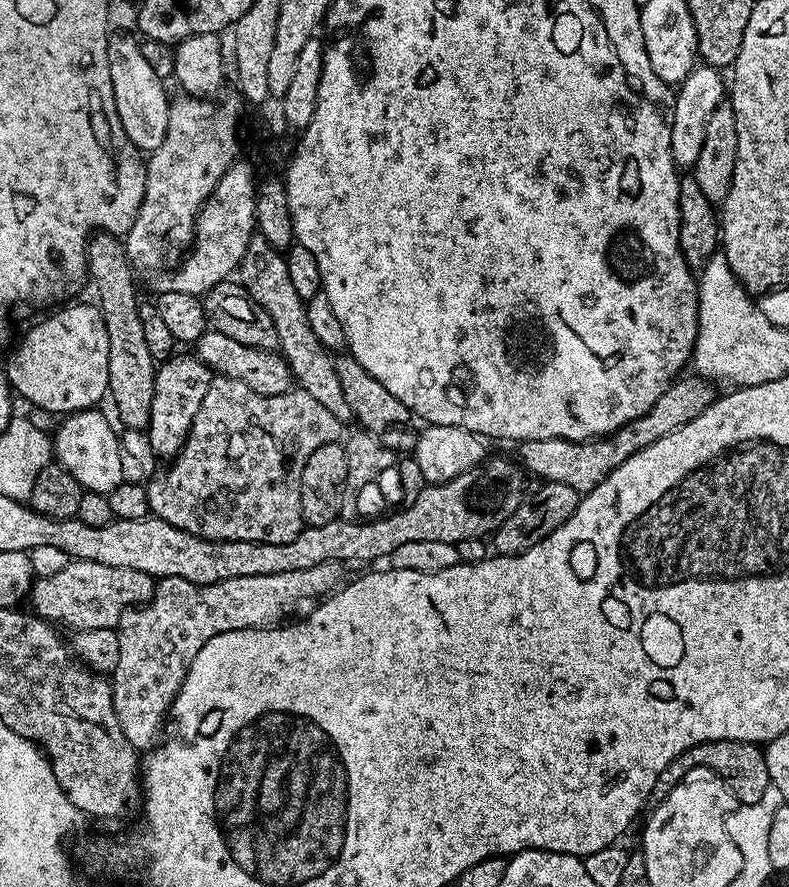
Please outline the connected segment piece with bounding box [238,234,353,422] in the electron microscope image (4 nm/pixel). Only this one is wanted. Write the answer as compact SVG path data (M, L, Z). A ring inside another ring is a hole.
M259 234L253 235L248 244L248 252L242 258L238 269L238 283L247 290L251 300L258 302L258 306L262 306L266 314L270 314L274 330L278 330L278 351L287 362L299 391L314 398L321 413L334 414L334 418L342 422L351 421L353 414L345 395L342 394L342 382L338 382L338 370L333 353L324 348L322 342L318 342L318 337L314 335L314 329L310 327L310 322L306 318L306 302L298 298L298 293L290 282L290 273L286 270L284 257L285 253L270 246L266 238Z

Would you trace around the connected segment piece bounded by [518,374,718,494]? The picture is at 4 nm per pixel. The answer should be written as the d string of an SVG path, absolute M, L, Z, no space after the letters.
M699 374L688 375L673 380L662 398L658 398L658 402L654 402L646 414L626 422L626 426L614 430L609 436L598 436L590 440L538 438L519 441L520 467L529 477L537 476L537 481L570 486L581 494L592 492L609 474L618 470L626 458L634 458L638 450L646 450L646 446L654 446L658 438L666 438L666 434L686 426L686 422L698 418L698 414L702 414L702 410L709 408L712 401L717 399L718 392L712 389L715 388L713 381L706 380Z

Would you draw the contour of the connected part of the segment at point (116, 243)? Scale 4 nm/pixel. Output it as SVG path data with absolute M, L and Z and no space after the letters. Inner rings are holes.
M97 231L88 237L84 249L86 273L96 291L95 303L105 322L105 336L109 339L109 388L107 395L116 407L120 420L128 428L147 429L150 422L151 399L154 396L157 361L146 347L146 333L142 330L140 304L132 285L134 269L128 262L124 245L111 232Z

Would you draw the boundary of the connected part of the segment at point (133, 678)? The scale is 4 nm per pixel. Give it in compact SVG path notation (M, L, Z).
M331 560L318 566L310 566L306 570L294 570L273 576L230 578L217 584L192 584L182 578L163 577L157 583L155 593L147 604L129 608L120 616L118 666L110 674L110 683L114 714L118 714L118 726L122 726L126 742L130 742L138 750L148 750L161 739L172 701L176 699L176 694L186 678L188 667L194 662L198 650L202 650L202 646L210 642L210 638L223 632L263 628L283 621L288 618L283 616L290 615L303 600L315 601L317 598L327 597L334 586L345 579L344 568L345 565L341 561Z

